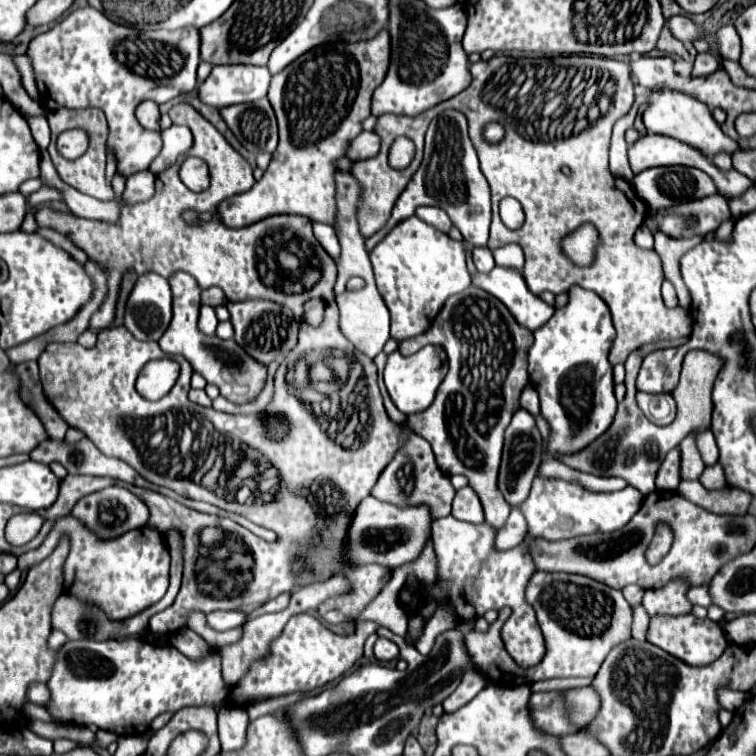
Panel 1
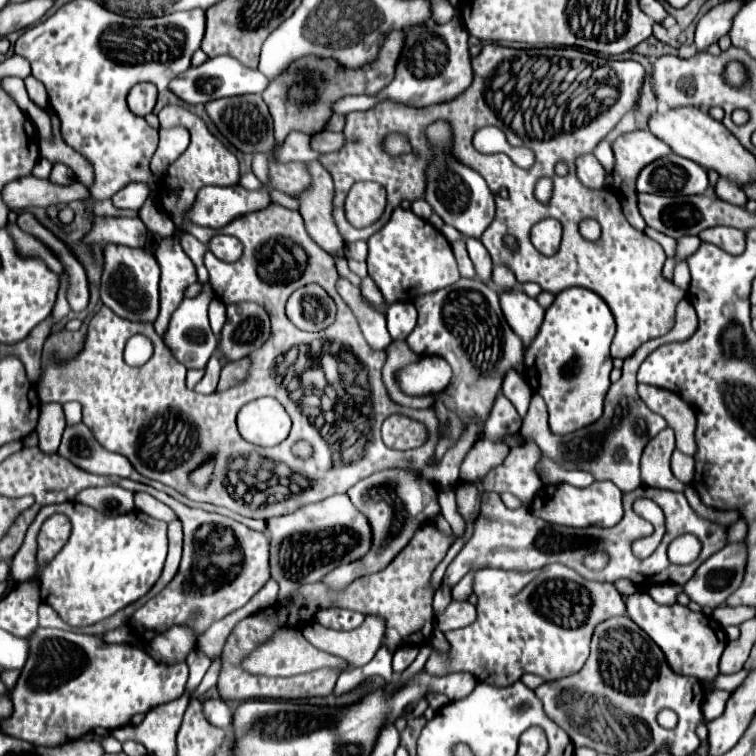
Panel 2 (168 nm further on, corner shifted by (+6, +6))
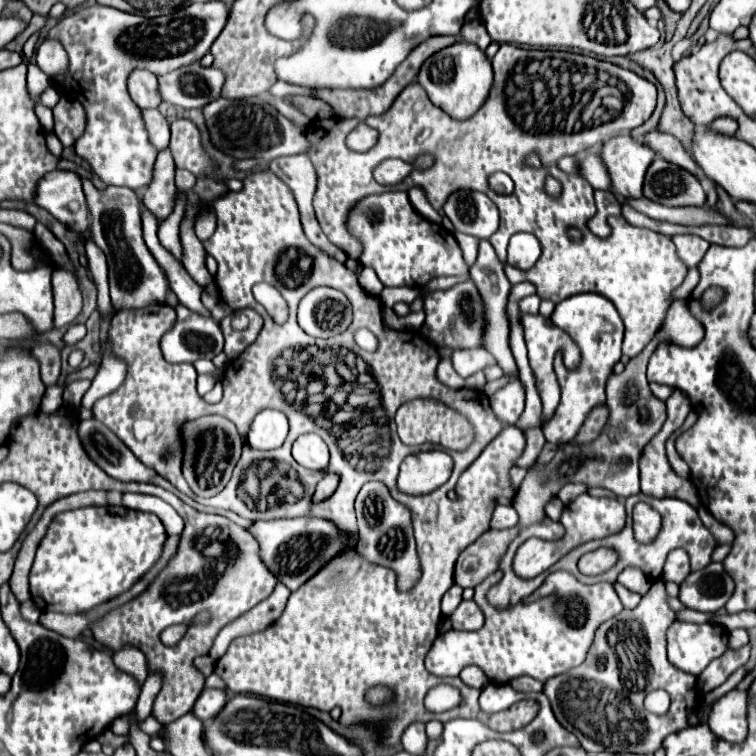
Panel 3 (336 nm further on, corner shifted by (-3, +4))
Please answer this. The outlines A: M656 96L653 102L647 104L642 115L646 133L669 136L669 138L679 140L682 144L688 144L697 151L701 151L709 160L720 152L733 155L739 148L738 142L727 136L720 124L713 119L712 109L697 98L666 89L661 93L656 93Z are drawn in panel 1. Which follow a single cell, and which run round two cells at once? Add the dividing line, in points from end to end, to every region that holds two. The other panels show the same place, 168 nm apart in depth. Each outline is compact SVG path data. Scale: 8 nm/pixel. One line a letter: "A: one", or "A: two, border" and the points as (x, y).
A: one

